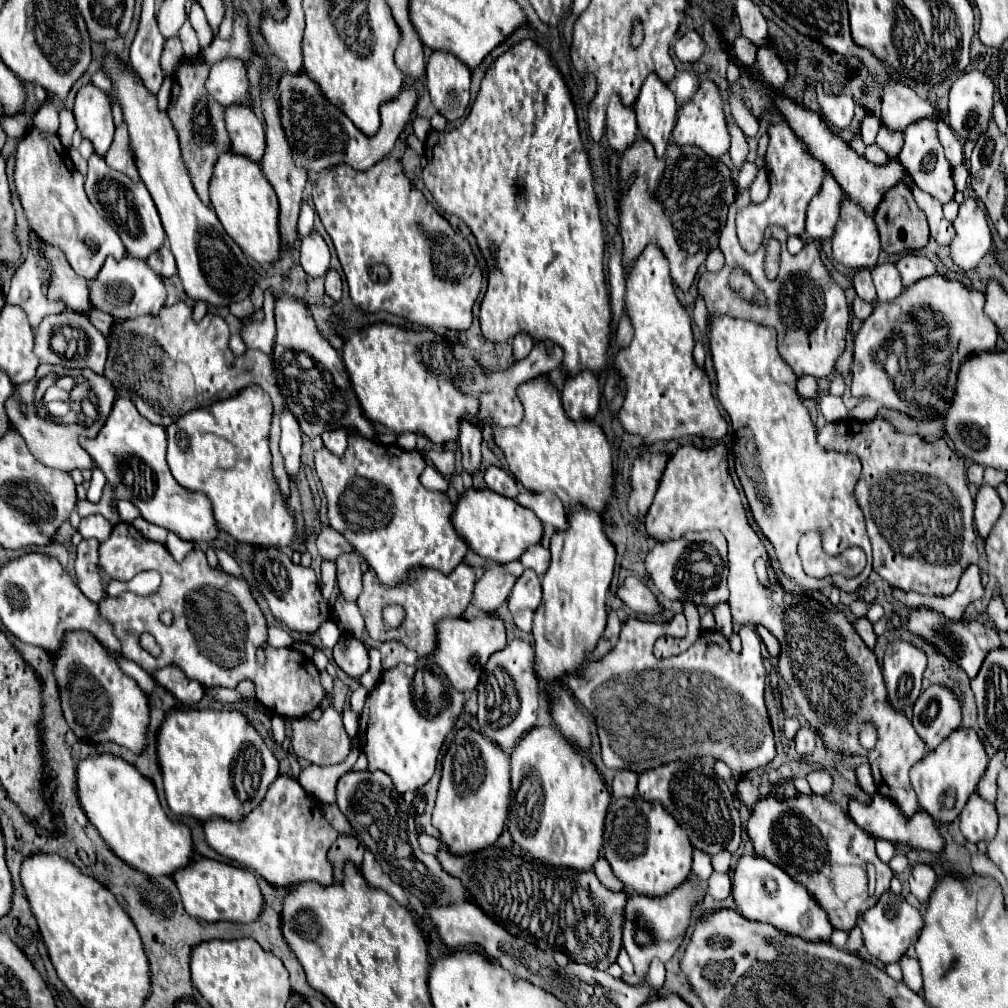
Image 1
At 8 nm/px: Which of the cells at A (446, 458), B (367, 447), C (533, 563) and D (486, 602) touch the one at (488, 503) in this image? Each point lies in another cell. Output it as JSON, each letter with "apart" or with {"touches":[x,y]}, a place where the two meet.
{"A":"apart","B":{"touches":[455,530]},"C":{"touches":[527,548]},"D":{"touches":[493,562]}}

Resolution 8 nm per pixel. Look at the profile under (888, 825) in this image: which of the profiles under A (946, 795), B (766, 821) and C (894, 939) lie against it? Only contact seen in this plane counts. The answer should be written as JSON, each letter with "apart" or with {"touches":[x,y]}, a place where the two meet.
{"A":{"touches":[929,815]},"B":{"touches":[858,825]},"C":"apart"}

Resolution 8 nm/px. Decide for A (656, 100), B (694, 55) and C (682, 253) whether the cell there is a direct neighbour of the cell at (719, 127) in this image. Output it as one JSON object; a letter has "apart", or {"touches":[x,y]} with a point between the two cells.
{"A":{"touches":[674,123]},"B":"apart","C":{"touches":[697,147]}}

